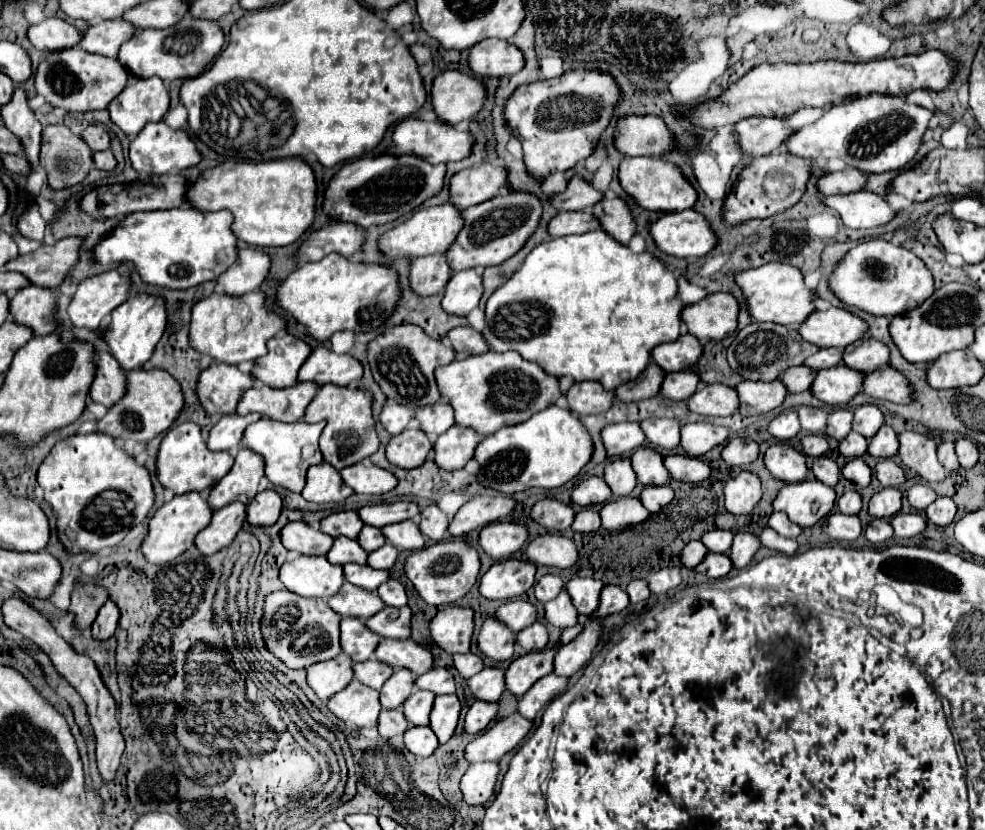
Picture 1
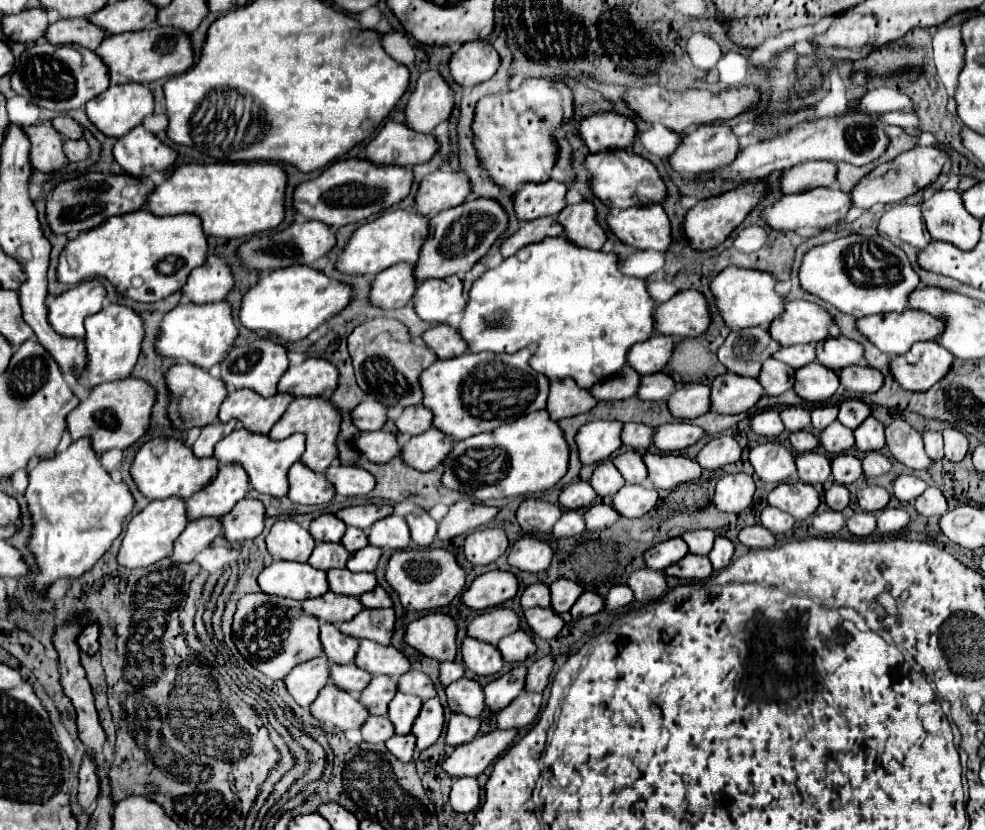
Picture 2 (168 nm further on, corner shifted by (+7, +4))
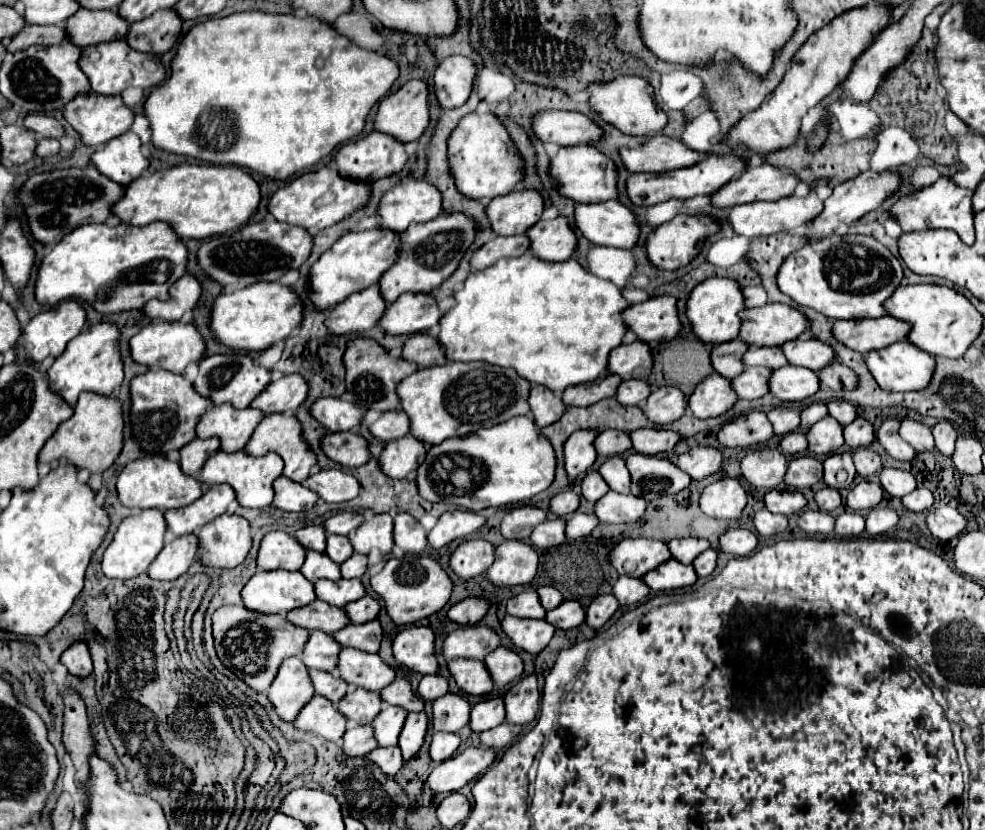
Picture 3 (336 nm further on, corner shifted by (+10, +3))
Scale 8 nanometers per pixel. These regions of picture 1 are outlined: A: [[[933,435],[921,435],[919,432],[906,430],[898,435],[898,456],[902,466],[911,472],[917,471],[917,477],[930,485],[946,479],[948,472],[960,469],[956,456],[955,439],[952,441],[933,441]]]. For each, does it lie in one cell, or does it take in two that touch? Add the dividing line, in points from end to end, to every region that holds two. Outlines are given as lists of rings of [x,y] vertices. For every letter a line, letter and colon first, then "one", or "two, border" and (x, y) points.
A: two, border (939, 441), (936, 449), (938, 461), (947, 472)

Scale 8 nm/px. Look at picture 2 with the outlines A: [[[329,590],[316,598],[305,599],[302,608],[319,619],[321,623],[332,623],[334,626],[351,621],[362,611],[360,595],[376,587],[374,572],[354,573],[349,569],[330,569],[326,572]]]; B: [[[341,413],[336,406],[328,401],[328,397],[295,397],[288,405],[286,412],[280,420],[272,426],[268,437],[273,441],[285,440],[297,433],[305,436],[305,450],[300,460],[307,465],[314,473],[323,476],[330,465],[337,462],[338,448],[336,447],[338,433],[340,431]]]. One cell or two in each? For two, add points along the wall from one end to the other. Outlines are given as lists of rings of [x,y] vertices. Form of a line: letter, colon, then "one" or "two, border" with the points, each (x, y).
A: two, border (328, 590), (343, 594), (358, 598)
B: one

